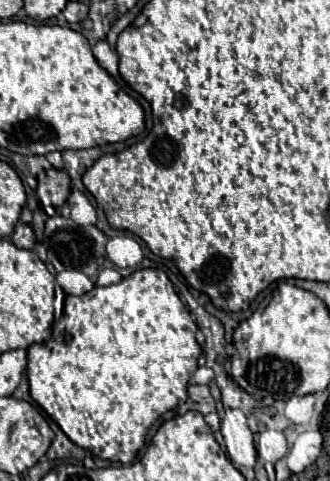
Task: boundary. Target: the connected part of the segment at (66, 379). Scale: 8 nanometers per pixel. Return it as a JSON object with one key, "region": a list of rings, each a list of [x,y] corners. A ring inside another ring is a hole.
{"region":[[[147,268],[147,270],[135,270],[131,276],[123,278],[121,282],[113,286],[95,286],[91,292],[83,296],[67,296],[65,298],[65,308],[63,316],[57,322],[53,336],[47,344],[33,344],[27,350],[27,378],[29,378],[29,392],[31,398],[59,424],[59,428],[69,436],[71,442],[81,446],[84,450],[89,450],[93,456],[101,460],[111,460],[113,463],[131,464],[137,457],[139,448],[145,442],[145,434],[149,426],[163,416],[167,410],[173,410],[177,404],[183,404],[187,400],[187,382],[191,374],[197,370],[197,358],[201,354],[201,348],[197,344],[197,324],[191,318],[189,310],[183,306],[179,296],[173,290],[173,284],[169,282],[167,274],[157,270],[157,268]]]}

